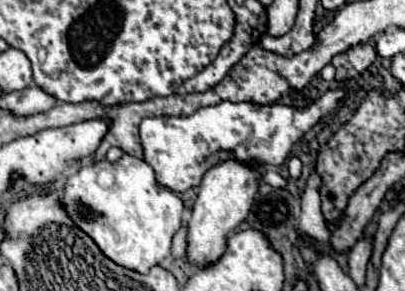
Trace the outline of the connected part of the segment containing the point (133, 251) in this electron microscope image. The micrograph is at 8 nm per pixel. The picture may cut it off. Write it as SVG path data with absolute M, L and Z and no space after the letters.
M124 154L120 162L110 164L108 160L102 160L98 164L88 164L82 166L76 174L68 176L66 188L62 192L62 202L76 222L88 236L94 238L98 248L116 264L136 270L140 274L146 274L152 266L160 264L164 258L170 256L172 248L172 236L180 230L182 226L182 214L184 214L184 204L182 200L168 188L156 182L154 170L140 158L134 158L130 154Z

